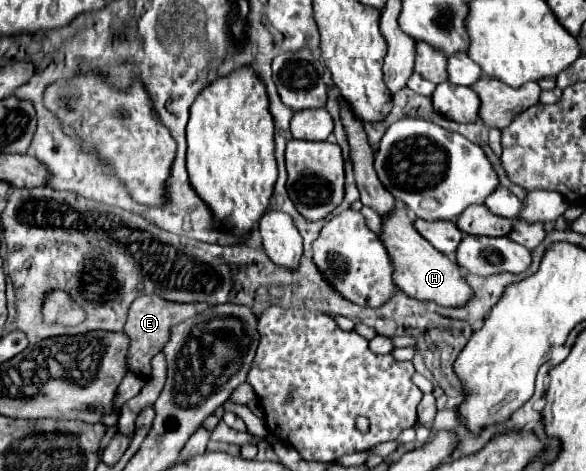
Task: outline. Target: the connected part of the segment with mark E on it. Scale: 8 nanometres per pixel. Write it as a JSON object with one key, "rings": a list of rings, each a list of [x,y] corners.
{"rings":[[[144,295],[140,299],[134,299],[130,313],[128,313],[128,321],[124,327],[124,333],[128,333],[130,337],[130,351],[128,351],[128,365],[134,373],[138,373],[140,377],[150,377],[150,359],[160,353],[164,349],[164,343],[168,341],[170,329],[176,323],[182,323],[184,319],[198,315],[200,311],[204,311],[208,305],[206,303],[168,303],[166,299],[160,299],[158,295]]]}

